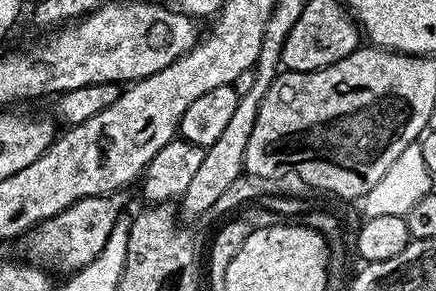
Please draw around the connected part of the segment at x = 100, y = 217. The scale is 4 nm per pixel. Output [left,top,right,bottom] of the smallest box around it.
[19,195,120,273]

